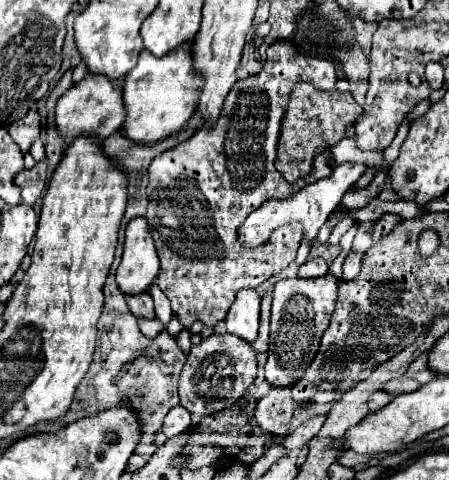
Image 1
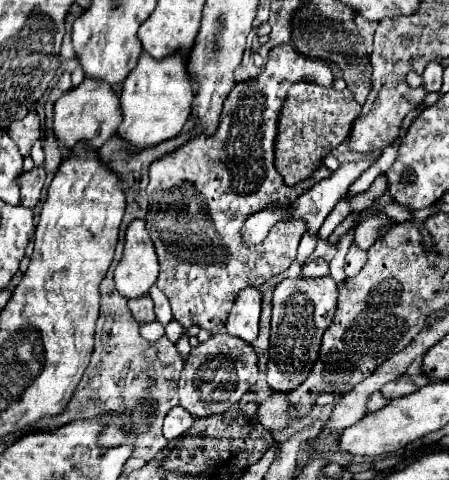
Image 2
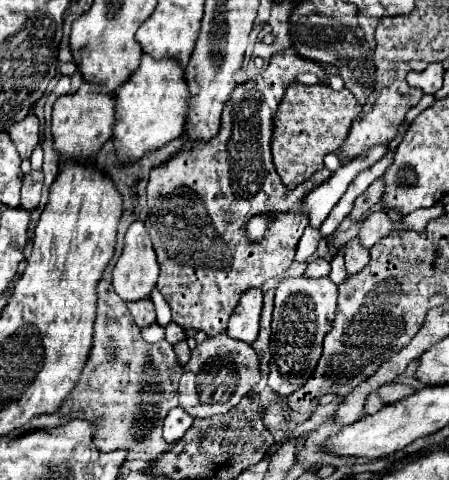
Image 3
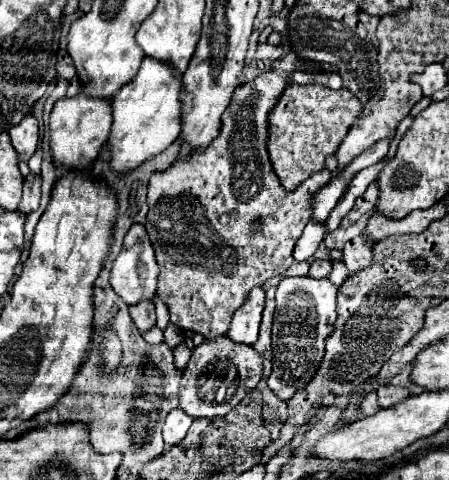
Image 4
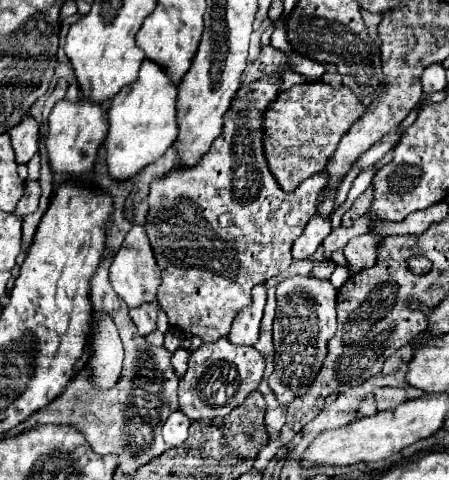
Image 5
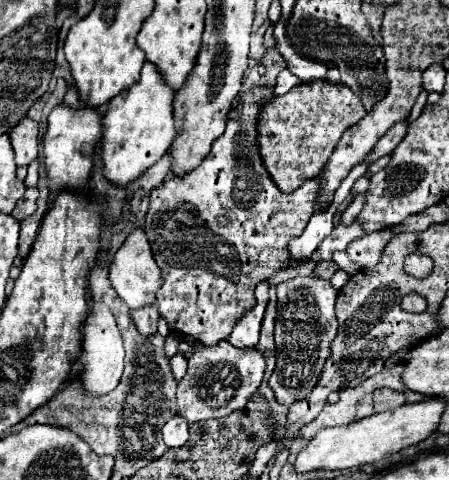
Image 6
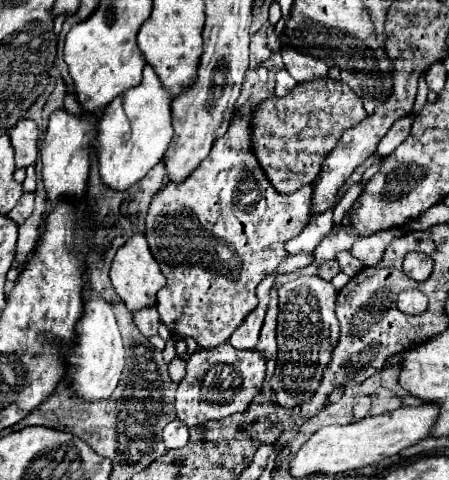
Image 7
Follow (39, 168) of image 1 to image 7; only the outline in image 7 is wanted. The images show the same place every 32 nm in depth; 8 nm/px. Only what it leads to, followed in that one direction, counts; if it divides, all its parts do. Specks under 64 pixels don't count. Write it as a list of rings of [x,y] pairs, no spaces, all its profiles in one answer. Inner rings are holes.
[[[30,192],[30,194],[24,194],[24,196],[18,200],[18,204],[16,204],[6,216],[20,226],[20,224],[24,224],[24,220],[32,214],[32,210],[34,210],[34,194]]]

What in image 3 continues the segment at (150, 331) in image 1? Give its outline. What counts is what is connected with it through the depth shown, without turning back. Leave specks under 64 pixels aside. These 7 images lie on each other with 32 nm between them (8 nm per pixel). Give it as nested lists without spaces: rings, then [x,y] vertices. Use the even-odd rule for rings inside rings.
[[[154,323],[150,326],[150,328],[143,328],[141,330],[141,336],[145,340],[146,336],[148,336],[149,342],[160,341],[162,338],[164,338],[164,328],[162,328],[162,326],[158,325],[157,323]]]

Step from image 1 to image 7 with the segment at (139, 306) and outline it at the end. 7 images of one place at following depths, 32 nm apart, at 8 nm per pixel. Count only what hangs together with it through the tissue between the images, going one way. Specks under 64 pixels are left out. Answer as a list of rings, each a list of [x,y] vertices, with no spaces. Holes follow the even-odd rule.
[[[144,308],[140,312],[134,314],[134,322],[138,326],[138,330],[144,334],[144,336],[154,336],[158,334],[158,326],[160,326],[160,318],[158,318],[158,312],[156,308]]]

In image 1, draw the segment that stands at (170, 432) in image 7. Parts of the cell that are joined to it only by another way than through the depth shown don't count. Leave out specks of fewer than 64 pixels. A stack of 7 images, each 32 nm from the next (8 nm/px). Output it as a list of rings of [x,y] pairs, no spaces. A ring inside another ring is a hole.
[[[180,404],[174,406],[164,418],[164,434],[166,434],[166,438],[178,436],[178,434],[186,432],[190,426],[192,426],[192,414],[186,408],[182,408]]]

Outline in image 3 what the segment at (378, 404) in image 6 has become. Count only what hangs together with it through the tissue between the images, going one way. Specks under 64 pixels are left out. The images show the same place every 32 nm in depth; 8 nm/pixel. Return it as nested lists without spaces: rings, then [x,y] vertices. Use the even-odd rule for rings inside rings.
[[[390,382],[390,384],[380,386],[380,388],[378,388],[378,394],[380,394],[382,404],[388,406],[388,404],[394,404],[394,402],[410,396],[410,394],[412,394],[412,388],[406,386],[406,384],[394,384],[394,382]]]

